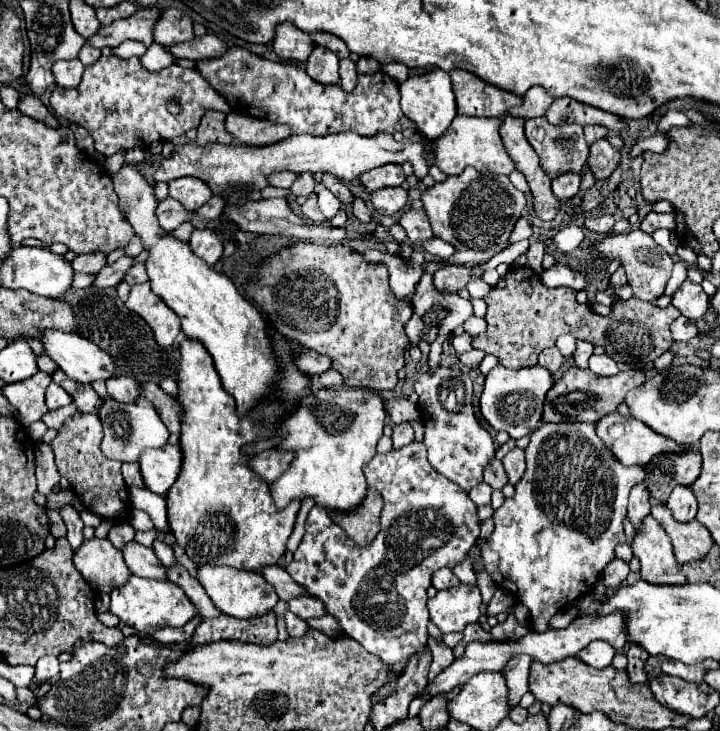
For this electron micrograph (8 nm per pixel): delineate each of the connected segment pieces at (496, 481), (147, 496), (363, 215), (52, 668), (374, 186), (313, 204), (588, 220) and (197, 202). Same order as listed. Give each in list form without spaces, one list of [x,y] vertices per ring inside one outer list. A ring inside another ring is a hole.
[[[491,459],[491,461],[489,461],[489,465],[485,467],[483,479],[485,479],[485,483],[489,483],[493,489],[497,489],[497,491],[499,491],[499,489],[503,489],[503,485],[507,483],[507,473],[505,473],[505,469],[503,469],[501,461]]]
[[[129,487],[129,503],[131,503],[131,509],[141,509],[149,513],[157,531],[169,531],[169,525],[165,519],[165,499],[161,495],[149,489]]]
[[[359,197],[353,201],[353,215],[355,215],[361,223],[369,223],[369,221],[371,221],[371,217],[373,217],[373,215],[371,215],[371,211],[367,209],[367,205],[365,205]]]
[[[41,657],[35,665],[35,679],[37,683],[45,683],[51,677],[55,677],[59,673],[59,661],[57,657]]]
[[[389,163],[385,167],[375,167],[373,171],[367,171],[365,175],[359,175],[361,183],[365,185],[365,189],[371,193],[371,191],[377,191],[377,189],[383,189],[383,187],[397,187],[405,181],[405,175],[403,175],[403,169]]]
[[[313,193],[313,195],[309,195],[307,197],[307,201],[303,203],[303,215],[307,217],[307,219],[311,219],[313,223],[325,223],[325,217],[321,215],[321,211],[319,211],[319,205],[317,205],[317,195]]]
[[[603,215],[603,217],[585,217],[583,227],[587,227],[593,233],[609,233],[613,223],[615,223],[615,219],[609,217],[609,215]]]
[[[181,177],[169,183],[169,197],[177,199],[187,211],[197,211],[211,199],[209,187],[195,177]]]

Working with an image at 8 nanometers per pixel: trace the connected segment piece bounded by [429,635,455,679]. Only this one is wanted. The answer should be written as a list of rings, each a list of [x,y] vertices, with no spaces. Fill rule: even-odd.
[[[429,635],[429,649],[433,653],[433,661],[431,661],[431,669],[429,669],[429,679],[433,679],[435,675],[439,675],[447,665],[453,663],[453,651],[439,639]]]

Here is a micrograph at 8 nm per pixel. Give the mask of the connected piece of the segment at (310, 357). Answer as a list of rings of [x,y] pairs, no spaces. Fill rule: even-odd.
[[[303,349],[301,355],[295,355],[295,363],[307,375],[319,375],[319,373],[331,369],[329,357],[323,357],[317,351],[309,351],[309,349]]]

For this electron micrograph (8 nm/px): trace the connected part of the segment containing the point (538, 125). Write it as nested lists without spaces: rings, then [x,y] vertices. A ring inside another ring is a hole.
[[[537,117],[525,121],[525,133],[541,159],[541,167],[551,179],[561,171],[581,173],[589,155],[589,145],[583,139],[581,125],[557,127],[545,117]]]

